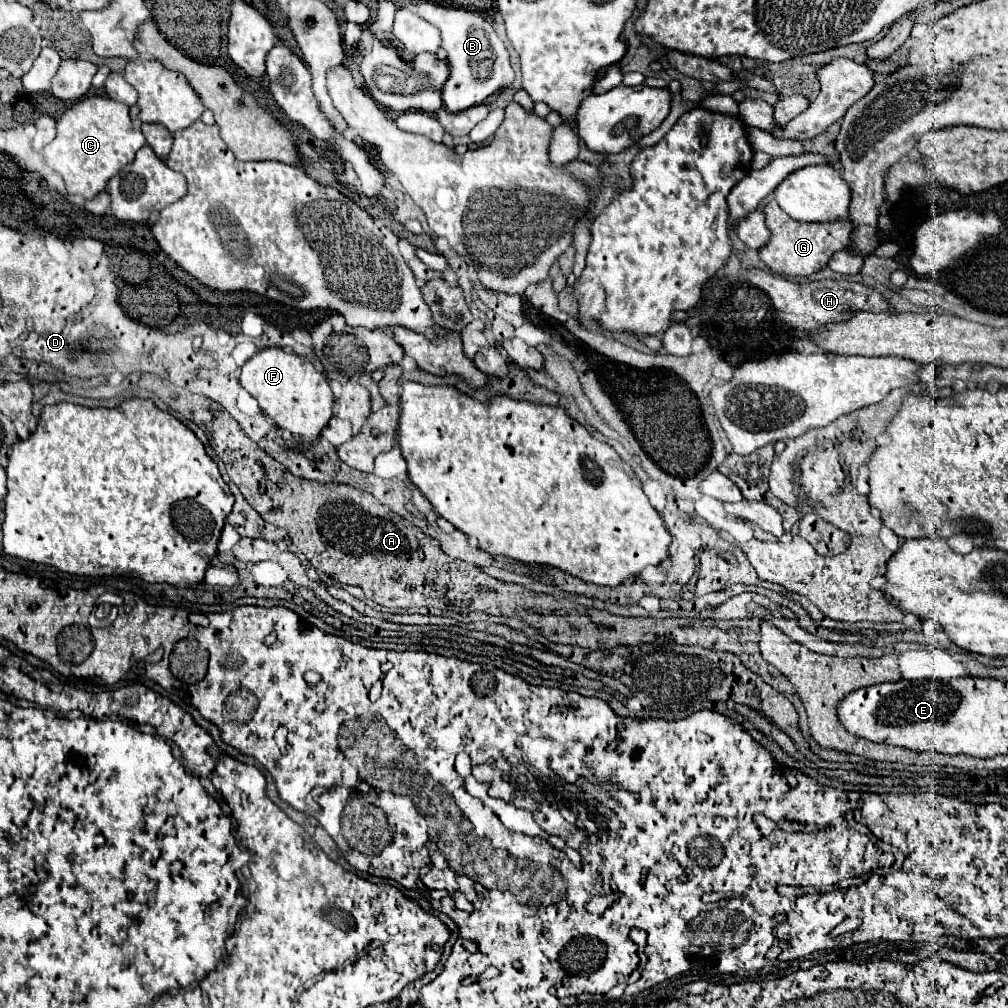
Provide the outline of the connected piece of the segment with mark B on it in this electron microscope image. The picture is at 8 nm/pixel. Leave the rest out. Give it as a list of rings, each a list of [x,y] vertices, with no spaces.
[[[420,1],[416,5],[416,11],[420,17],[424,17],[442,31],[442,47],[448,53],[448,65],[450,65],[450,77],[442,87],[442,101],[446,111],[458,113],[462,109],[484,103],[494,93],[512,87],[514,71],[510,67],[508,51],[484,17],[472,11],[442,7],[430,1]]]

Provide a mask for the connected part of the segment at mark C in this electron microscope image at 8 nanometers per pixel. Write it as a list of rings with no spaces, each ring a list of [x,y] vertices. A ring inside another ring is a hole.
[[[86,97],[58,119],[58,135],[44,147],[42,155],[44,161],[62,175],[70,195],[94,199],[98,193],[106,191],[108,181],[120,169],[134,161],[136,151],[144,143],[142,131],[132,125],[128,105],[104,97]]]

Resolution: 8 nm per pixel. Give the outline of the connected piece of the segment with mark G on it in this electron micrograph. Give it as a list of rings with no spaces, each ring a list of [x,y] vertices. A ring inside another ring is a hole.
[[[770,201],[762,211],[766,213],[766,225],[772,231],[772,239],[766,247],[760,249],[760,257],[776,273],[784,273],[784,275],[792,275],[792,277],[812,275],[812,273],[824,269],[828,259],[836,251],[846,249],[846,245],[848,245],[848,235],[850,235],[850,227],[852,227],[852,223],[850,225],[846,223],[848,219],[824,221],[824,223],[800,223],[800,221],[794,221],[788,213],[784,213],[776,201]]]

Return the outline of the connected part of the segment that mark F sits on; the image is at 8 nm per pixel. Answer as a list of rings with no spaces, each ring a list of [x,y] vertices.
[[[264,349],[242,365],[240,385],[258,401],[260,409],[276,421],[284,431],[290,431],[302,445],[310,445],[320,437],[320,431],[332,417],[334,395],[324,373],[300,355],[282,349]]]

